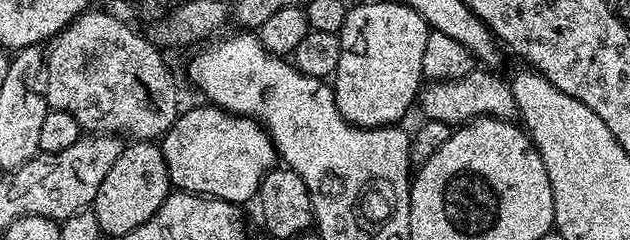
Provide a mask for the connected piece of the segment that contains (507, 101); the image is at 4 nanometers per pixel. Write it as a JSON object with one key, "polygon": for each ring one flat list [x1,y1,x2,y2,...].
{"polygon":[[475,69,458,79,426,82,419,92,419,107,420,103,425,119,443,121,450,125,464,125,482,117,510,121,518,118,517,102,510,80,500,79,493,69]]}

